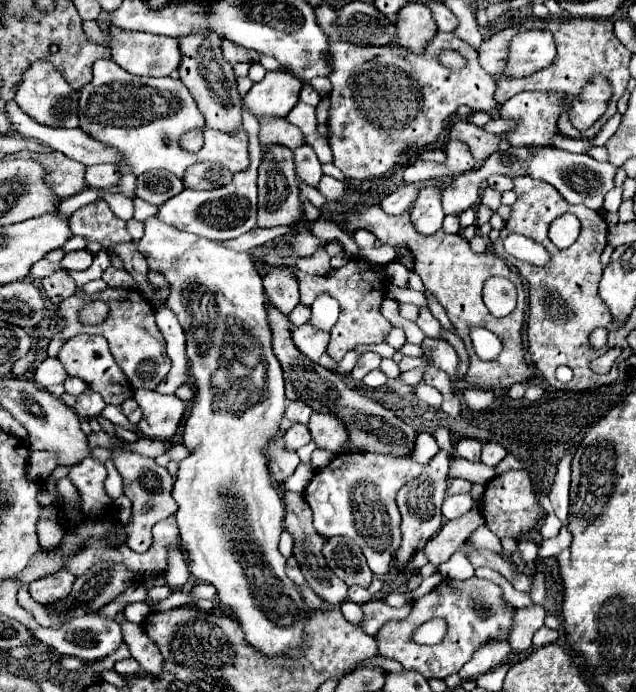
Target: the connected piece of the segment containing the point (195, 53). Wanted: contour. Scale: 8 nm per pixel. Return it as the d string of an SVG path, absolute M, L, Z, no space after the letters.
M198 34L180 38L180 80L188 86L192 96L198 102L200 112L206 116L208 128L218 128L224 132L234 132L242 124L242 96L236 90L236 76L232 64L228 64L220 50L220 36L218 34Z

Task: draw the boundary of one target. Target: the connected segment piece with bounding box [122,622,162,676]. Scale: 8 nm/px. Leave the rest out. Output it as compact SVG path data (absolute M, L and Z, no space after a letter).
M124 622L122 636L132 652L132 658L142 666L142 670L146 670L148 674L154 674L154 676L162 672L162 656L160 656L156 644L148 638L148 634L138 624Z

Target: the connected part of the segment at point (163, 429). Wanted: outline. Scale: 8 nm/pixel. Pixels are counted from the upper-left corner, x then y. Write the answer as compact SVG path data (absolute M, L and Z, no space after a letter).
M136 390L134 400L144 412L148 426L138 426L142 436L156 440L170 440L186 412L186 402L174 394L160 394L152 390Z

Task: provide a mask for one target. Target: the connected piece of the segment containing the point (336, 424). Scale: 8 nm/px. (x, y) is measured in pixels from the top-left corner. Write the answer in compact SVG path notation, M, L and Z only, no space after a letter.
M314 412L310 416L308 428L310 428L312 440L318 444L318 448L326 448L336 454L338 454L338 448L342 446L342 442L348 440L348 432L346 432L344 424L340 424L340 420L336 420L336 416L332 416L332 412Z

